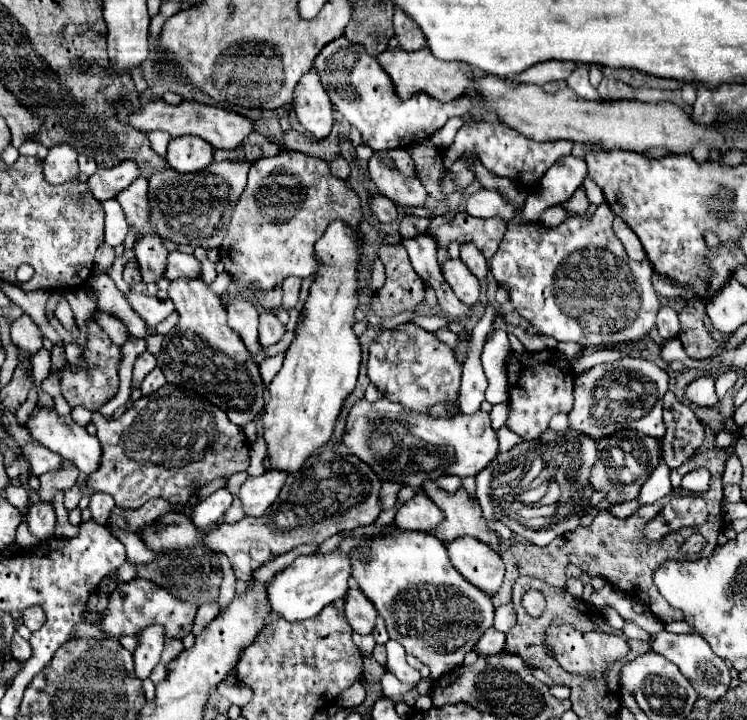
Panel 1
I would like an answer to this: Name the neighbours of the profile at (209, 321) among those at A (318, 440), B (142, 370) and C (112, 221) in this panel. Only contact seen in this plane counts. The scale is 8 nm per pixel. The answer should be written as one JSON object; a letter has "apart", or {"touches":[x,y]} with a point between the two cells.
{"A":{"touches":[266,399]},"B":{"touches":[153,355]},"C":"apart"}

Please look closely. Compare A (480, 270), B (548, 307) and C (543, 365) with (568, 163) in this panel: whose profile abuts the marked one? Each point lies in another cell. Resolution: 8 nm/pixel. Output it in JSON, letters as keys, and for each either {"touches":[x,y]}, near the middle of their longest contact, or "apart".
{"A":"apart","B":{"touches":[526,220]},"C":"apart"}

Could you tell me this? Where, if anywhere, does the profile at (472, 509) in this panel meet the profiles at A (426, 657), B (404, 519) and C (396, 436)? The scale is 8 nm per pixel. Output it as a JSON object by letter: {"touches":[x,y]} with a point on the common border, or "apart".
{"A":{"touches":[438,538]},"B":{"touches":[436,505]},"C":{"touches":[426,480]}}

